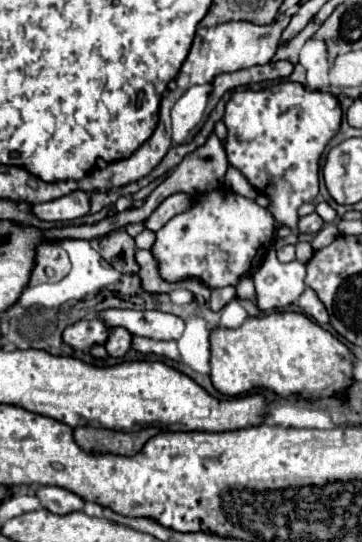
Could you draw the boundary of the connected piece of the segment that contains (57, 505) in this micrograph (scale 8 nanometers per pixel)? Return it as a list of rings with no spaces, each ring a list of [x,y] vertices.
[[[43,486],[37,490],[37,496],[49,512],[59,514],[59,516],[67,516],[71,512],[81,512],[85,508],[85,500],[65,488]]]

